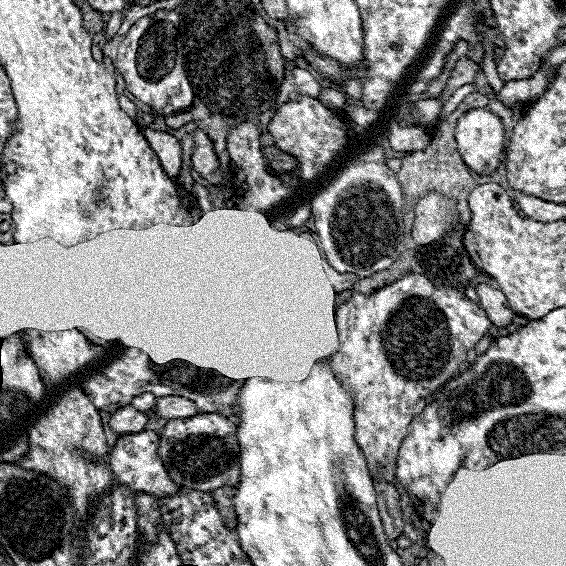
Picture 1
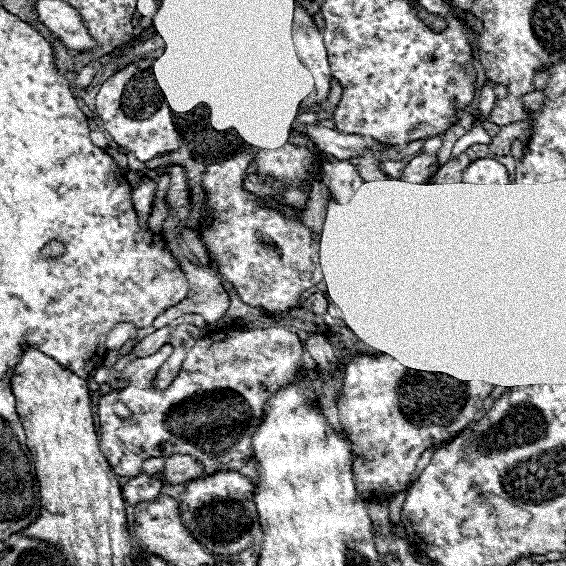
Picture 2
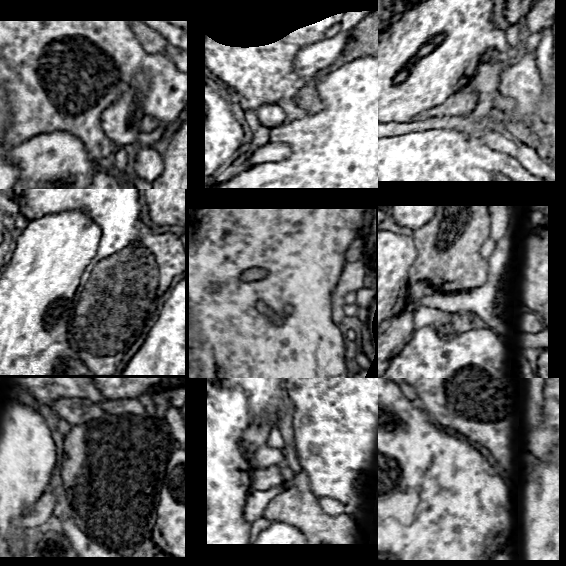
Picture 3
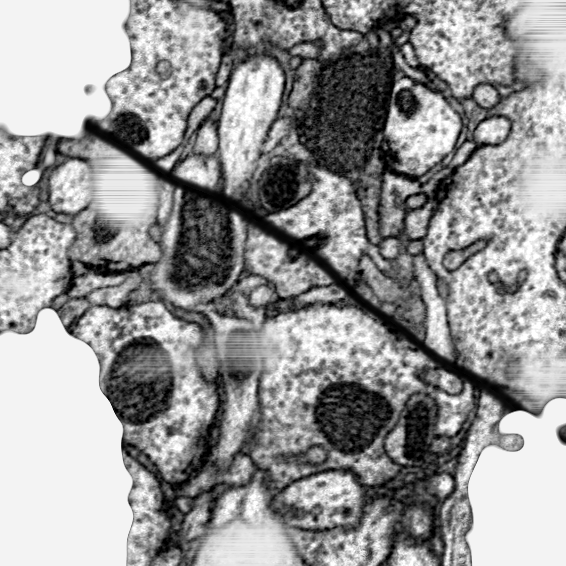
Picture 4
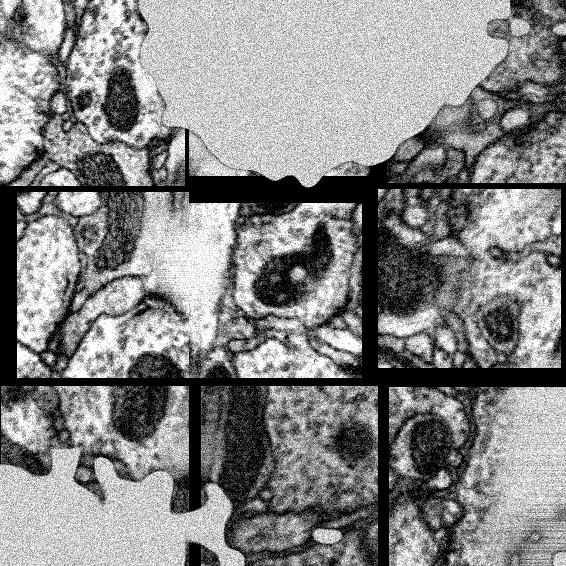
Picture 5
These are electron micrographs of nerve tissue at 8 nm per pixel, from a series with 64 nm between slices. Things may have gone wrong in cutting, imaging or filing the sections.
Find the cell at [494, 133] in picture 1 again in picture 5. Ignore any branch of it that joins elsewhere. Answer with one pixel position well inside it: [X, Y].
[79, 197]

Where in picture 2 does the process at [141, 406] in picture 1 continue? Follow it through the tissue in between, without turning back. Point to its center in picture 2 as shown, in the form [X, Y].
[153, 466]

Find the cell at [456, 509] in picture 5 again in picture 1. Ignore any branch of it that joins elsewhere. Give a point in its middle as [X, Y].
[128, 420]

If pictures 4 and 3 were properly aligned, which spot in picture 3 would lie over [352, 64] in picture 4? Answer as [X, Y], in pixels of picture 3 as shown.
[125, 433]

